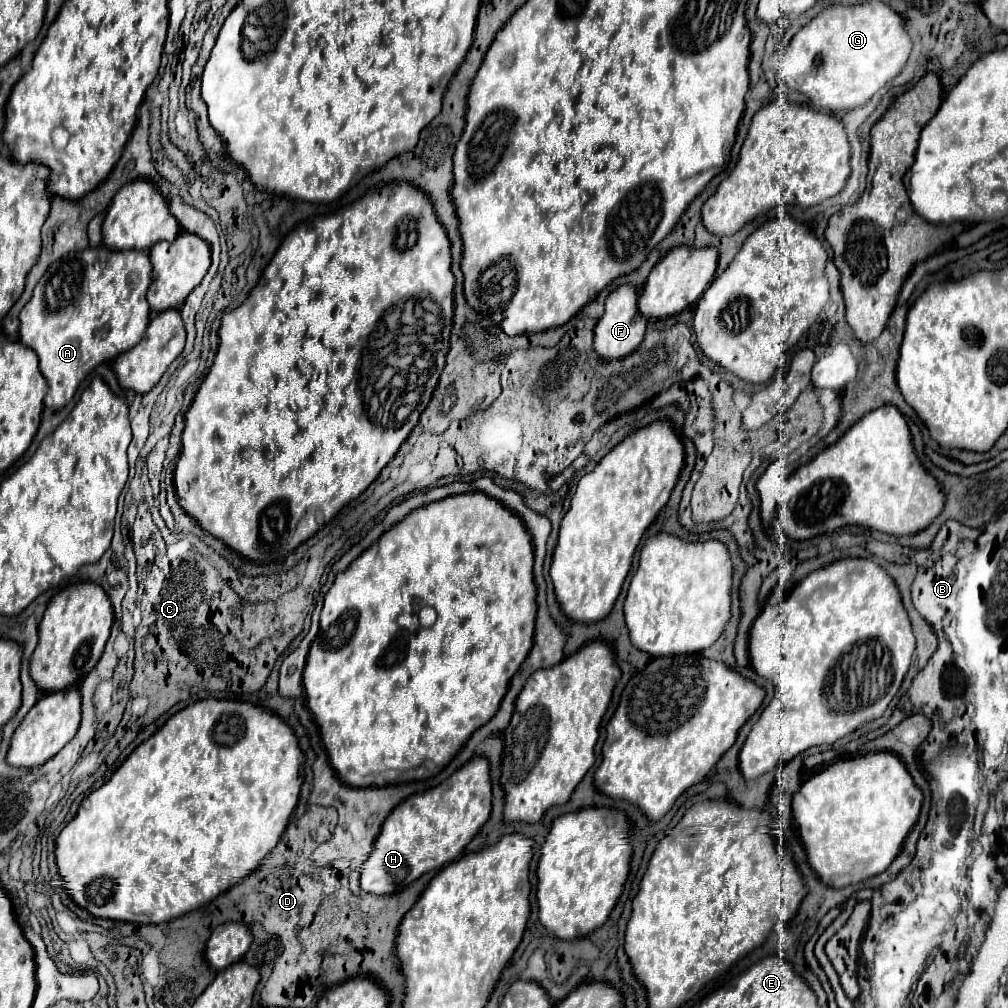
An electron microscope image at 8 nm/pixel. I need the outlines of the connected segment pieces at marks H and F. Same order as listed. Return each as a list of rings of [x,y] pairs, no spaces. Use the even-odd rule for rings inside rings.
[[[473,756],[467,764],[463,764],[457,772],[453,772],[445,782],[441,782],[439,786],[435,786],[435,788],[431,788],[431,790],[427,790],[427,792],[423,792],[423,794],[413,794],[413,796],[409,796],[405,802],[401,802],[391,814],[389,814],[389,818],[385,818],[385,822],[383,822],[383,828],[381,828],[381,834],[377,836],[377,842],[375,842],[375,846],[373,846],[373,852],[369,854],[369,858],[363,862],[363,866],[361,866],[361,888],[365,890],[365,892],[371,892],[371,894],[393,894],[393,892],[401,892],[407,884],[411,884],[413,880],[417,880],[421,874],[425,874],[425,872],[429,872],[429,870],[439,870],[439,868],[443,868],[445,864],[449,864],[449,862],[453,862],[453,860],[457,860],[461,854],[463,854],[463,848],[471,842],[471,838],[479,832],[479,828],[489,820],[489,814],[491,814],[491,780],[489,780],[489,762],[487,762],[487,758],[483,758],[483,756]]]
[[[619,286],[613,290],[607,300],[605,300],[605,314],[599,318],[595,326],[595,340],[593,340],[593,350],[599,358],[605,360],[617,360],[625,358],[625,354],[631,354],[645,336],[645,326],[647,320],[637,314],[637,292],[633,286]]]

